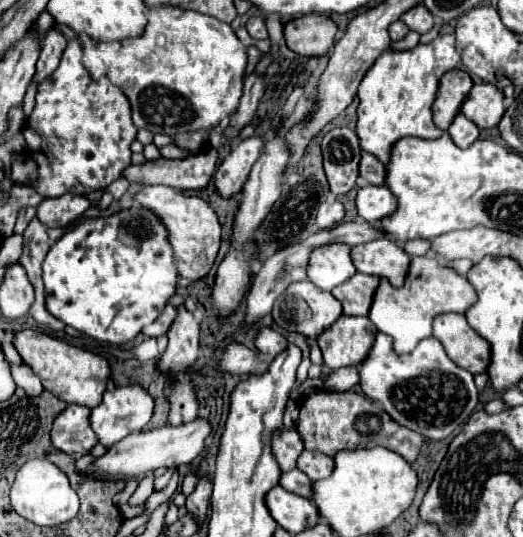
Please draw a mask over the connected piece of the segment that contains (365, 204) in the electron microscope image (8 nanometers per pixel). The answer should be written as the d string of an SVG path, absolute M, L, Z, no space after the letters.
M363 186L355 198L359 216L367 222L379 222L395 210L395 198L387 186Z

